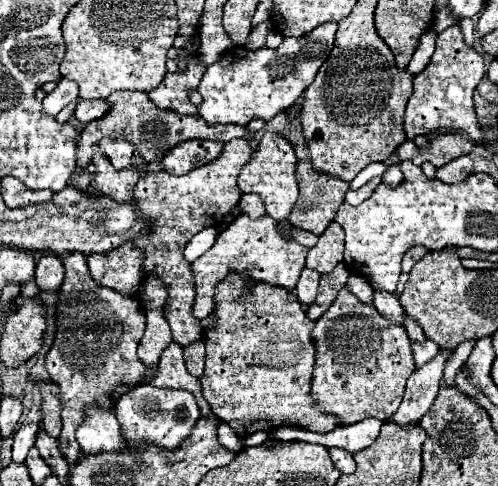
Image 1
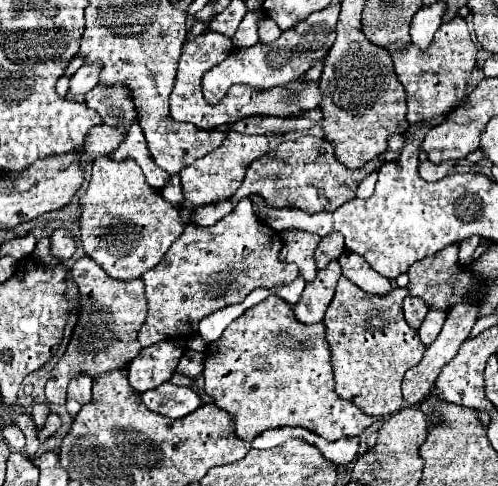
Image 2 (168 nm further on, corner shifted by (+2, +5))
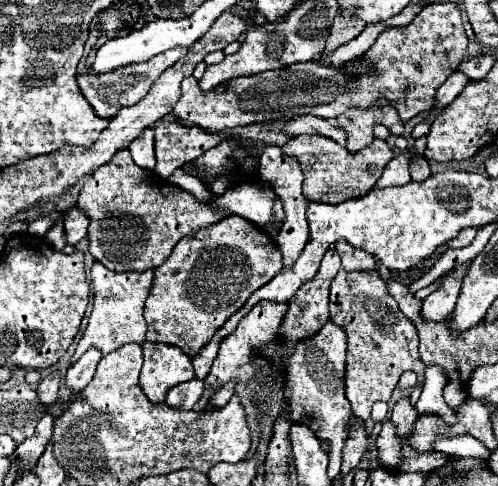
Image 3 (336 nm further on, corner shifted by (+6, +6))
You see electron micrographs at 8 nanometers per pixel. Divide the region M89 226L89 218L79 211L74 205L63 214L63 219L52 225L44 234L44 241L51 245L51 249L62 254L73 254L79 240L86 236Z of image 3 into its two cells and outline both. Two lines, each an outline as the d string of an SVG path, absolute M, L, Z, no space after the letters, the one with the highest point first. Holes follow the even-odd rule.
M76 205L63 214L61 221L64 226L66 243L69 243L70 246L75 246L79 240L86 236L89 218L83 212L79 211Z
M61 219L57 223L52 225L51 229L44 234L44 241L47 241L51 245L51 249L55 252L61 252L62 254L73 254L75 252L75 247L70 246L66 243L64 236L64 226Z

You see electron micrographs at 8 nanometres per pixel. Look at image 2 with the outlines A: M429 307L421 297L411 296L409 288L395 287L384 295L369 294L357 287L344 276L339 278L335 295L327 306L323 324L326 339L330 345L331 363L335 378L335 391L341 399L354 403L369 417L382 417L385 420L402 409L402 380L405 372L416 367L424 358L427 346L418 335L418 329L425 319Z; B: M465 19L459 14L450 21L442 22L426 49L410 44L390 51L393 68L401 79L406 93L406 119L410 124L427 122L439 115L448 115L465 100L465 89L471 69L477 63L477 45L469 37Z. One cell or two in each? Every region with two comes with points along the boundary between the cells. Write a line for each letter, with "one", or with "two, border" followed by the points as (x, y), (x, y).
A: two, border (409, 293), (401, 303), (401, 310), (406, 322), (417, 330)
B: one

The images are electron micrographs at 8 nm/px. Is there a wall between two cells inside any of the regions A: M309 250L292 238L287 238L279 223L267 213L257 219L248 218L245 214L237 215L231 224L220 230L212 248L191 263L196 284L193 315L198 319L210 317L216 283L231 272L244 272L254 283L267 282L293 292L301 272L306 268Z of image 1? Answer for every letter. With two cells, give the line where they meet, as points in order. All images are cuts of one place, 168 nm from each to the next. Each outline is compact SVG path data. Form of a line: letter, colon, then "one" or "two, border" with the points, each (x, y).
A: one

